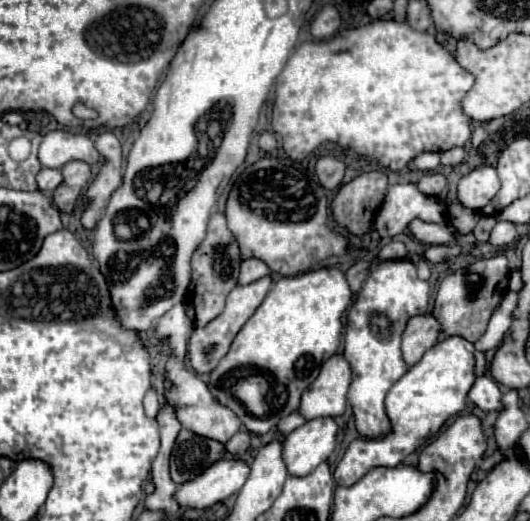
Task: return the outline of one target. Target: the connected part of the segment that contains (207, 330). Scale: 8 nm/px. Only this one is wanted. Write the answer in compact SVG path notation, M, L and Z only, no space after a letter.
M270 274L252 282L252 284L246 284L246 286L236 286L230 294L228 294L228 300L226 300L226 308L224 312L212 320L210 324L206 324L204 328L194 328L192 336L190 336L190 346L188 346L188 356L190 356L190 364L192 368L198 372L198 374L204 374L204 372L210 372L212 368L216 368L216 364L220 362L220 358L228 352L234 336L240 332L240 328L246 324L246 320L256 312L256 308L262 304L264 296L268 294L272 286L272 278Z

